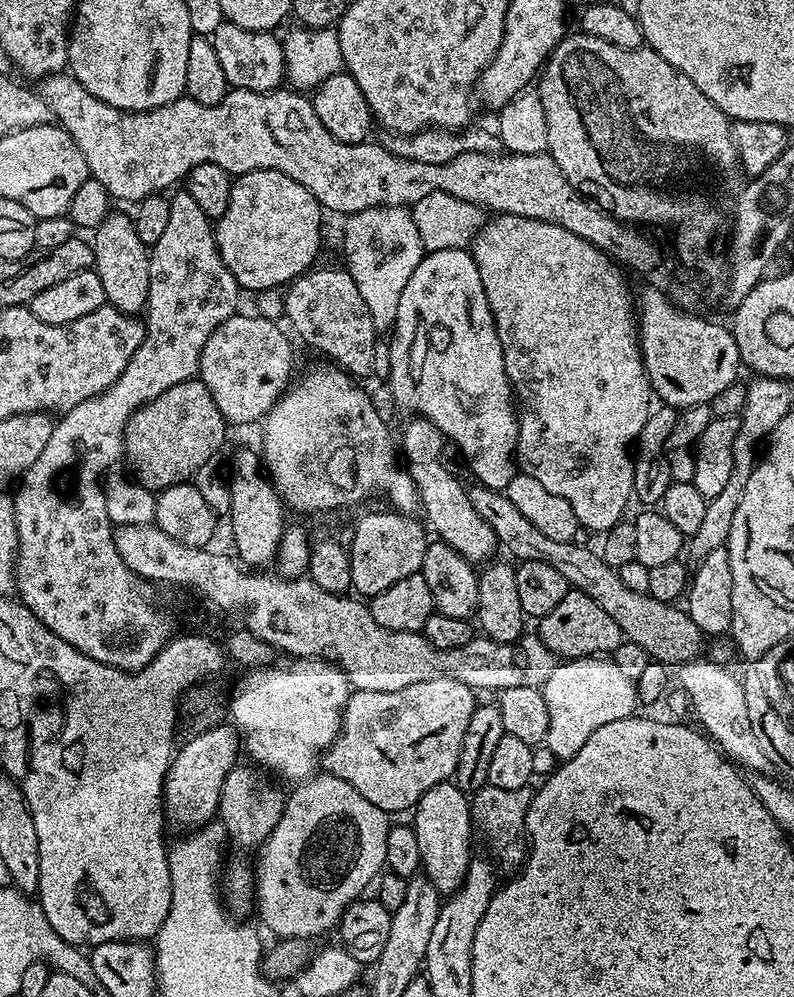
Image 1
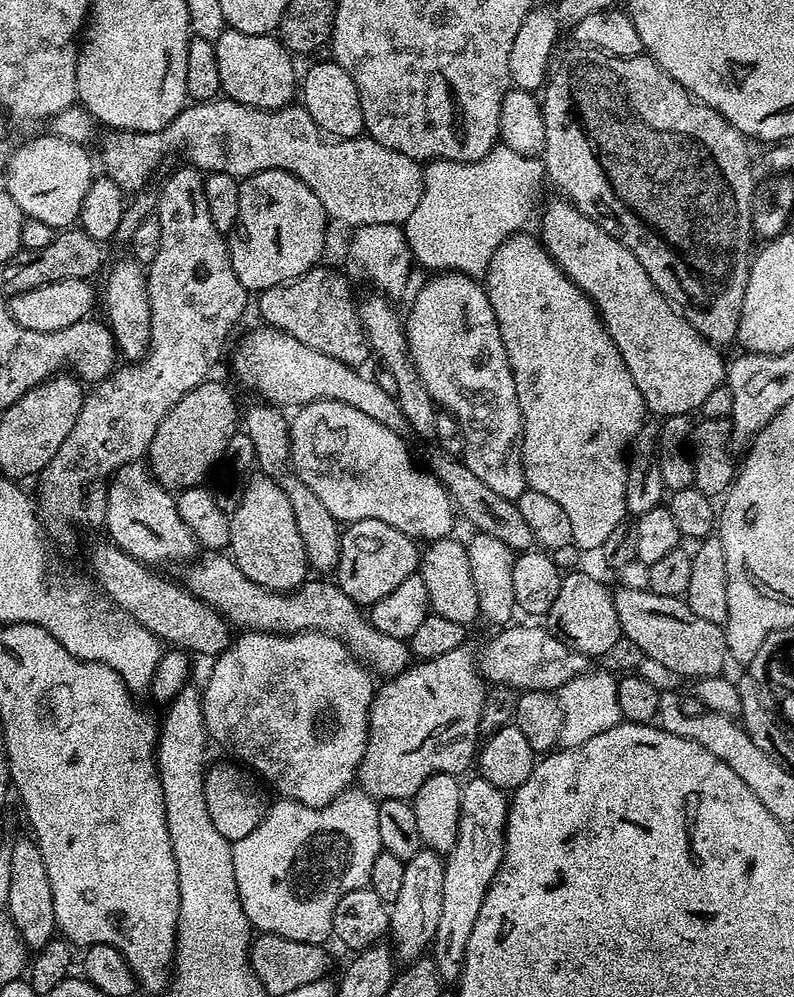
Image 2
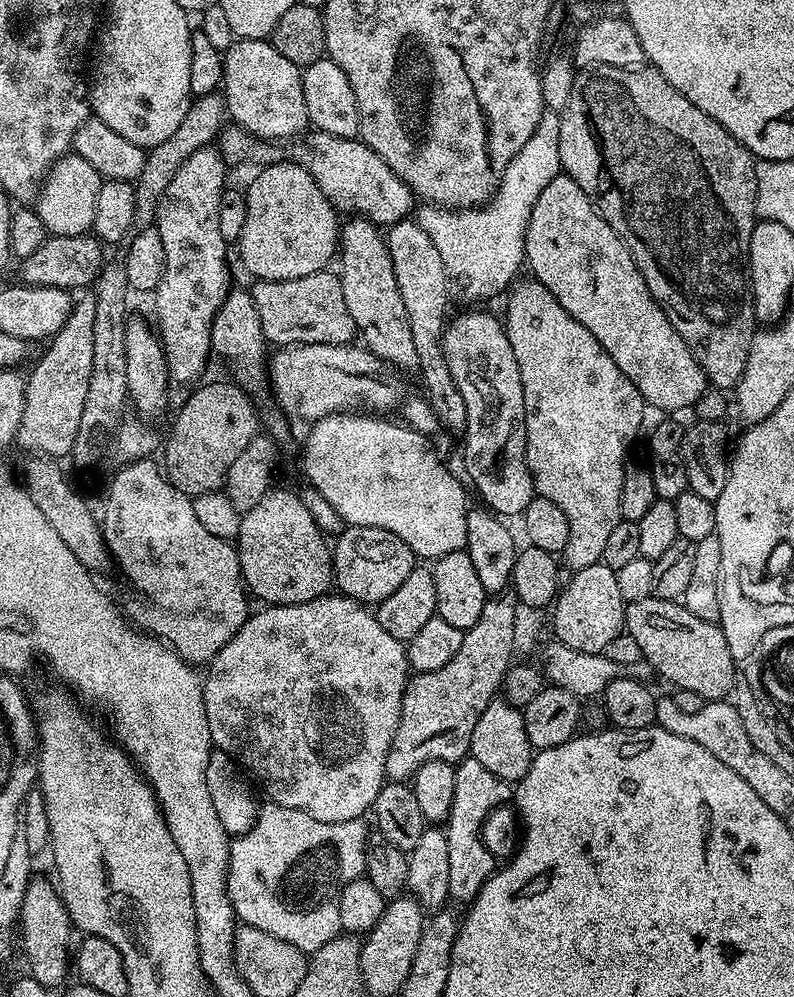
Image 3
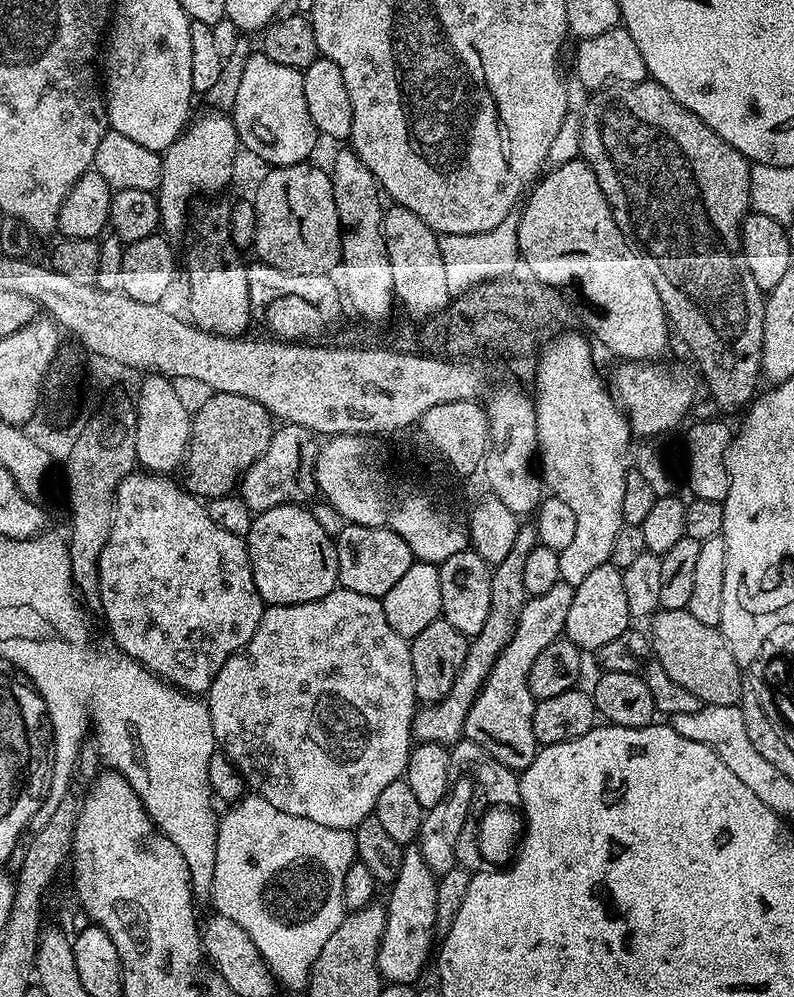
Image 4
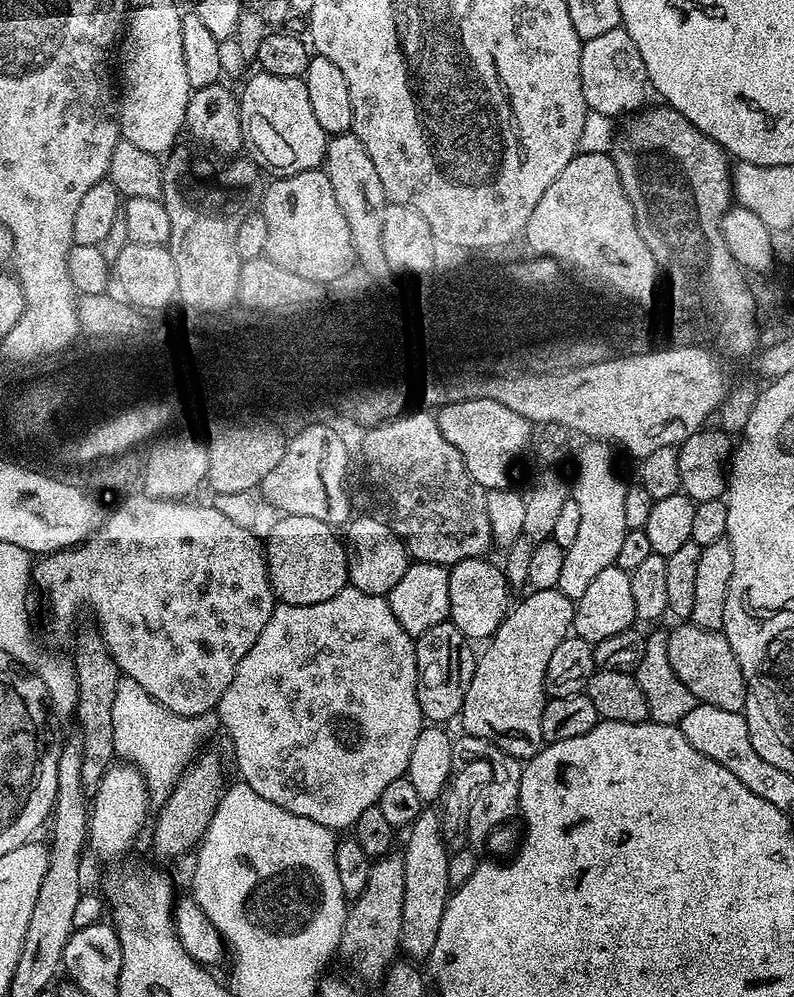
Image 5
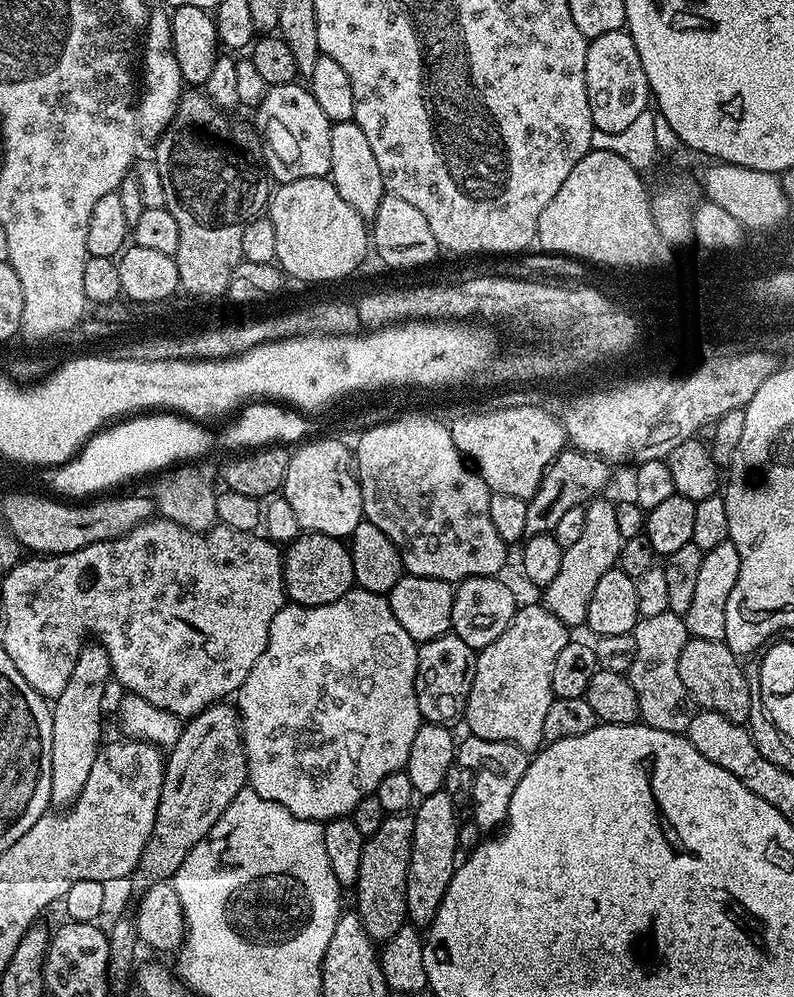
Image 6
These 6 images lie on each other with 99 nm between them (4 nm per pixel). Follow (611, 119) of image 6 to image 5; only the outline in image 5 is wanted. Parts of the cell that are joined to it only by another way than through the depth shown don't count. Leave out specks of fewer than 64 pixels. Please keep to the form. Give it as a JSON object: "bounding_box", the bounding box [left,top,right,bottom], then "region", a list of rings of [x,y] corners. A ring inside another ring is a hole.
{"bounding_box":[580,26,650,118],"region":[[[622,26],[601,34],[598,38],[583,41],[580,73],[582,94],[588,103],[589,112],[597,111],[598,114],[617,118],[623,112],[635,113],[643,109],[646,104],[644,99],[650,96],[646,62],[642,62],[642,54],[638,54],[634,38],[630,38]]]}

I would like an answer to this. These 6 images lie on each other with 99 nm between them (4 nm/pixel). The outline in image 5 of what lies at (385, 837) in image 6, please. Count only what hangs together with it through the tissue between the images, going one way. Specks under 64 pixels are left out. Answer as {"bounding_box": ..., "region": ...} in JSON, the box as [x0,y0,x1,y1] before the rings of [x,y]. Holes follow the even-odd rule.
{"bounding_box":[338,850,405,981],"region":[[[393,850],[386,856],[373,859],[370,876],[366,878],[366,890],[362,890],[357,900],[351,901],[348,917],[340,929],[338,949],[339,955],[344,955],[345,962],[357,972],[355,975],[361,981],[383,981],[389,966],[401,951],[402,898],[405,892],[403,855]]]}

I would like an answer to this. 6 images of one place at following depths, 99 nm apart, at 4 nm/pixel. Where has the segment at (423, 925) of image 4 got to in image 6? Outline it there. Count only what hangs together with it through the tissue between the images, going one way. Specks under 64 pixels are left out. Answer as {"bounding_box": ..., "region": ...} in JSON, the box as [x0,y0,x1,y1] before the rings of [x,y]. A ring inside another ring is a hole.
{"bounding_box":[406,790,458,926],"region":[[[441,790],[425,796],[414,808],[414,838],[408,867],[406,902],[408,903],[407,919],[416,926],[427,926],[432,923],[438,906],[446,894],[450,878],[458,867],[456,847],[458,819],[456,820],[456,808],[446,793],[447,791]]]}

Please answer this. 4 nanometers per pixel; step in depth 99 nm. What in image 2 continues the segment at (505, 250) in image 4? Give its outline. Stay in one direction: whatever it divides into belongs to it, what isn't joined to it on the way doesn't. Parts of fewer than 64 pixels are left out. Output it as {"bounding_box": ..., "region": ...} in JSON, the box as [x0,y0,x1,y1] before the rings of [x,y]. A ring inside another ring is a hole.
{"bounding_box":[412,144,525,278],"region":[[[497,144],[481,160],[438,159],[431,161],[424,168],[423,196],[418,202],[418,209],[415,210],[412,219],[412,227],[414,226],[414,230],[412,229],[412,242],[416,251],[416,260],[419,265],[422,263],[424,267],[432,269],[430,270],[432,272],[456,271],[473,278],[483,277],[487,273],[490,258],[497,252],[498,246],[525,227],[525,223],[521,222],[521,220],[512,220],[512,224],[506,224],[506,222],[504,222],[504,204],[496,204],[496,186],[498,186],[500,180],[496,180],[496,168],[492,168],[492,156],[498,156],[500,152],[504,152],[503,144]]]}

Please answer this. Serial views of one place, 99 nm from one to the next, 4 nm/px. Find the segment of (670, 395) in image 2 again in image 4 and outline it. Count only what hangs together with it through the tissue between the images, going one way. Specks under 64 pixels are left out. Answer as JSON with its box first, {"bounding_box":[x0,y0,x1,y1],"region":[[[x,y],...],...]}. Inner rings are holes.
{"bounding_box":[518,158,670,362],"region":[[[582,158],[555,165],[551,170],[539,177],[518,212],[519,255],[524,264],[528,263],[527,271],[551,287],[577,288],[596,307],[588,324],[597,345],[609,348],[624,362],[659,361],[670,337],[664,303],[654,290],[654,282],[650,282],[650,274],[646,274],[640,253],[618,230],[594,170]]]}

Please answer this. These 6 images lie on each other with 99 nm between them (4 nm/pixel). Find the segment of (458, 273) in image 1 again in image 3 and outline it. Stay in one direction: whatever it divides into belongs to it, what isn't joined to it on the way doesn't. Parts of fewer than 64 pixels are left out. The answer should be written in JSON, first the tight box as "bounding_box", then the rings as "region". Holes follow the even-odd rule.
{"bounding_box":[442,312,534,518],"region":[[[464,312],[461,316],[454,316],[447,321],[442,347],[446,358],[446,366],[462,394],[462,402],[466,402],[468,426],[462,433],[462,439],[464,439],[464,468],[468,471],[469,478],[480,487],[481,498],[488,502],[489,505],[487,504],[487,507],[495,515],[501,518],[509,518],[508,516],[519,517],[526,510],[526,506],[530,506],[534,489],[532,487],[532,475],[524,457],[524,451],[526,450],[526,414],[524,413],[524,395],[522,394],[522,378],[518,374],[518,362],[514,358],[514,350],[510,350],[510,338],[504,333],[504,325],[499,315],[491,316],[488,312]]]}

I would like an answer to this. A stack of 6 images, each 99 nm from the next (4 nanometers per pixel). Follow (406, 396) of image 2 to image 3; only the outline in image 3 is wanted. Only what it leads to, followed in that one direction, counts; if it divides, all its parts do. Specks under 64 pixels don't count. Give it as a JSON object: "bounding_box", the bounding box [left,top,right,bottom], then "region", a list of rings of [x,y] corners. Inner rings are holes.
{"bounding_box":[338,218,419,373],"region":[[[348,218],[343,221],[338,232],[338,275],[342,282],[342,294],[346,297],[346,307],[350,309],[350,318],[354,318],[359,339],[363,347],[382,358],[387,364],[401,373],[415,373],[419,369],[418,350],[414,347],[414,334],[410,334],[410,318],[406,314],[406,302],[402,302],[402,294],[398,290],[398,282],[394,278],[394,266],[388,253],[388,246],[381,229],[363,218]]]}

